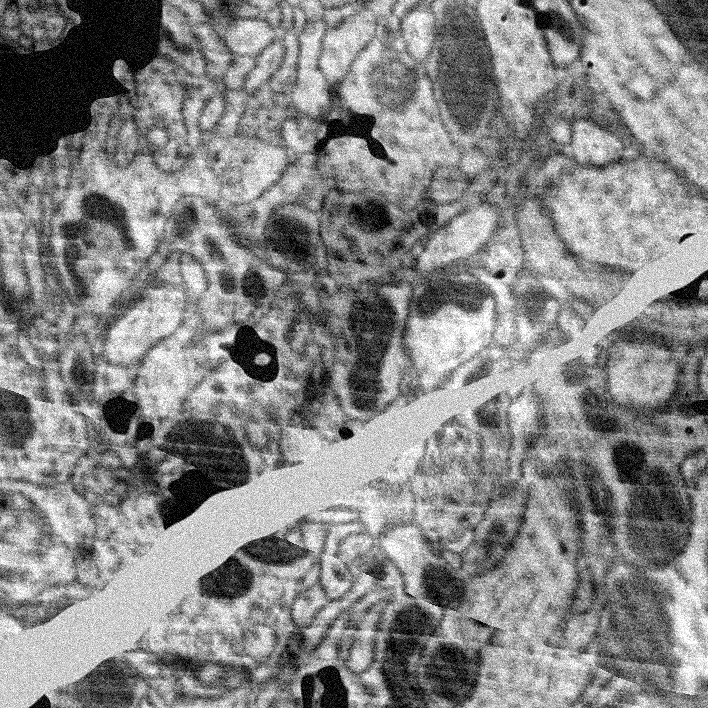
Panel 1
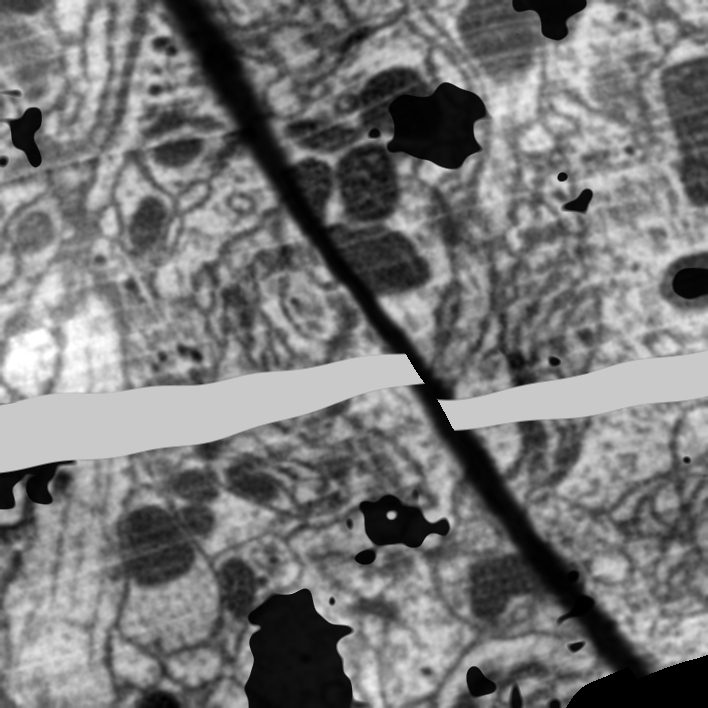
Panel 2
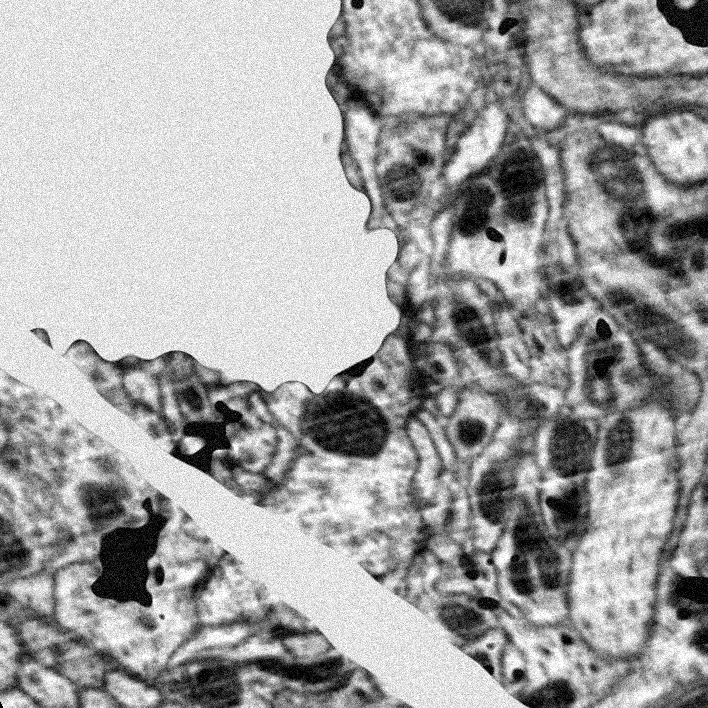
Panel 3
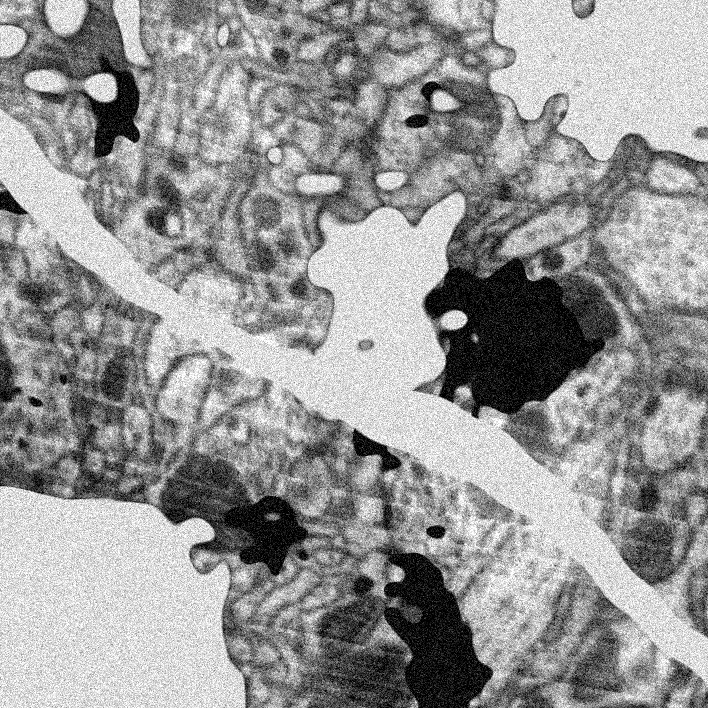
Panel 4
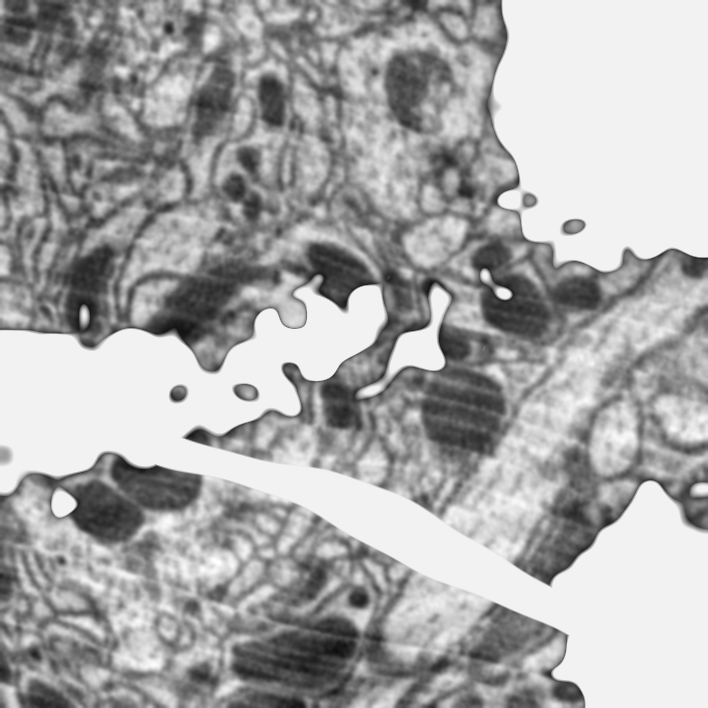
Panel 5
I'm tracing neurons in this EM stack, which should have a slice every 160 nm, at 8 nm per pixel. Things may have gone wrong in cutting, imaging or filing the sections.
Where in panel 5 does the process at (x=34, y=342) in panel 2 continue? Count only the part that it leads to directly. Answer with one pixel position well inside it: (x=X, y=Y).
(x=614, y=445)

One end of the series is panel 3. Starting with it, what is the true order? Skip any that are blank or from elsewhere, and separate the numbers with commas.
3, 1, 4, 5, 2

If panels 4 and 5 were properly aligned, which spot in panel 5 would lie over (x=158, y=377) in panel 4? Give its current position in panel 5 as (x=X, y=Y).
(x=122, y=310)

